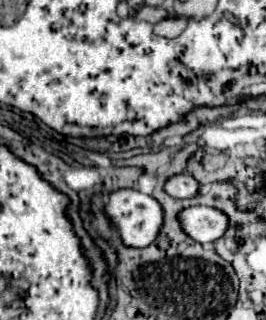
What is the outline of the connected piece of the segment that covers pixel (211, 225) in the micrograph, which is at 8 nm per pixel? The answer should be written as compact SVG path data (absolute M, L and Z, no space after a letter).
M188 206L180 210L178 222L182 232L200 244L218 240L228 228L228 218L220 210L208 206Z

